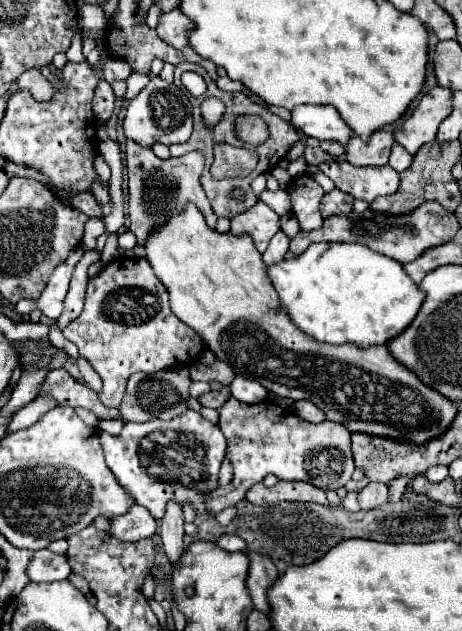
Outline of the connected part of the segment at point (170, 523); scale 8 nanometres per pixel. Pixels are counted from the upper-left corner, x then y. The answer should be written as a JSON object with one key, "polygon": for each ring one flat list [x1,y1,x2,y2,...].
{"polygon":[[175,501,167,503,165,517,161,519,161,539,163,539,163,549,171,559,171,563,175,563,183,553,183,535,185,535,183,525,185,519,183,519,181,505]]}

